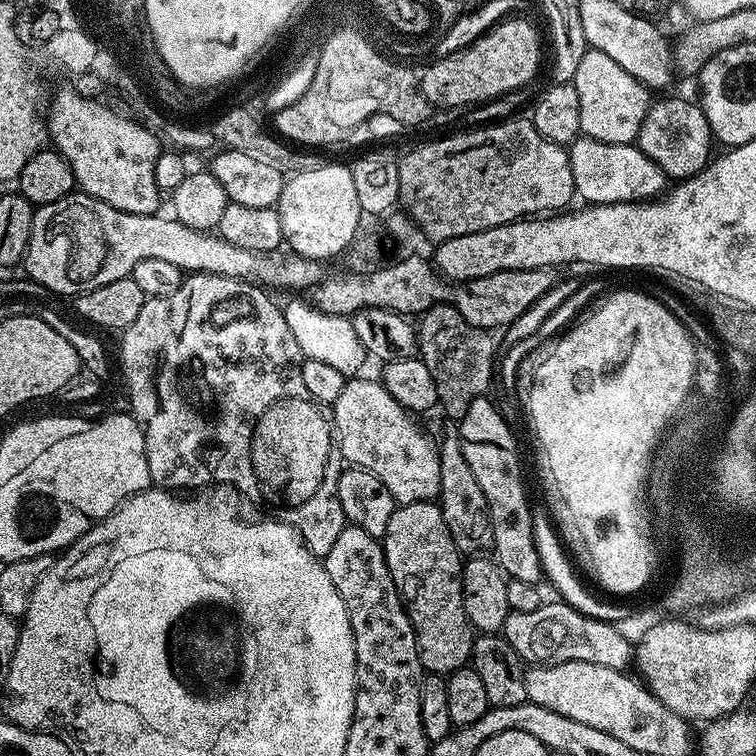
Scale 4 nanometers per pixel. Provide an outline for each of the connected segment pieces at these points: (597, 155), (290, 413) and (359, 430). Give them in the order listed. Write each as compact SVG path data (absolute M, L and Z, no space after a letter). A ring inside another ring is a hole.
M580 134L568 146L576 193L588 204L633 203L657 197L666 175L637 145L600 142Z
M284 397L263 412L252 434L251 462L255 479L282 492L292 508L306 502L324 483L332 428L318 411L319 407L307 397Z
M352 378L345 383L344 389L336 396L335 404L331 405L330 415L331 423L334 425L334 440L338 445L340 443L340 452L348 459L349 465L364 468L368 472L373 472L378 479L382 482L382 486L386 486L386 490L390 490L390 494L395 498L397 505L413 504L414 502L422 502L423 500L435 501L440 495L440 450L437 441L432 441L418 425L415 424L413 413L404 408L392 397L384 388L383 383L372 380L356 380L360 378Z

